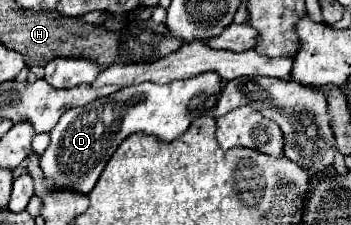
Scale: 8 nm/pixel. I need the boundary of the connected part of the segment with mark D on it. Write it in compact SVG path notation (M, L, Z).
M205 72L195 78L175 80L165 86L151 82L129 86L91 104L67 110L51 130L51 142L39 160L41 172L45 176L45 188L89 194L107 166L107 160L111 160L113 152L127 136L147 134L161 142L173 142L189 128L193 118L197 118L197 112L187 112L191 98L201 92L217 94L219 88L221 78L215 72Z

